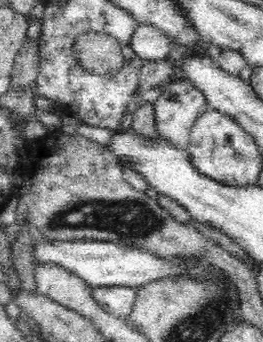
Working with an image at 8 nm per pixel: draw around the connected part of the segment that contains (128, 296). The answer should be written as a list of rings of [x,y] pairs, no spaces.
[[[92,286],[92,296],[100,303],[100,307],[120,319],[131,313],[137,294],[138,288]]]

